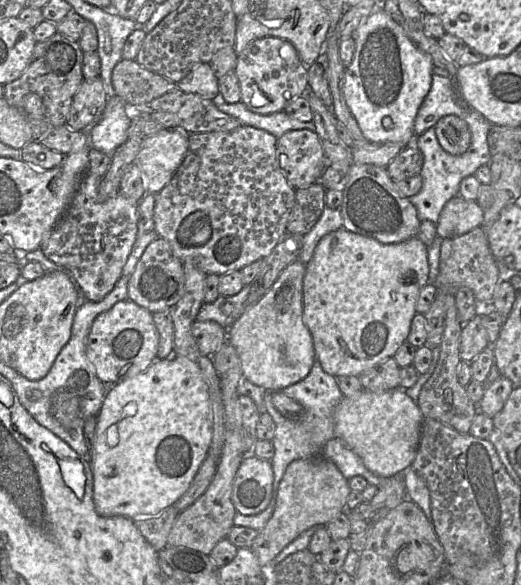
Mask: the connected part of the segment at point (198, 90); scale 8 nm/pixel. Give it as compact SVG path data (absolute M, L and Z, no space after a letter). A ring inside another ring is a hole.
M209 63L195 66L187 76L177 83L177 86L185 93L198 94L210 100L220 96L218 79Z

